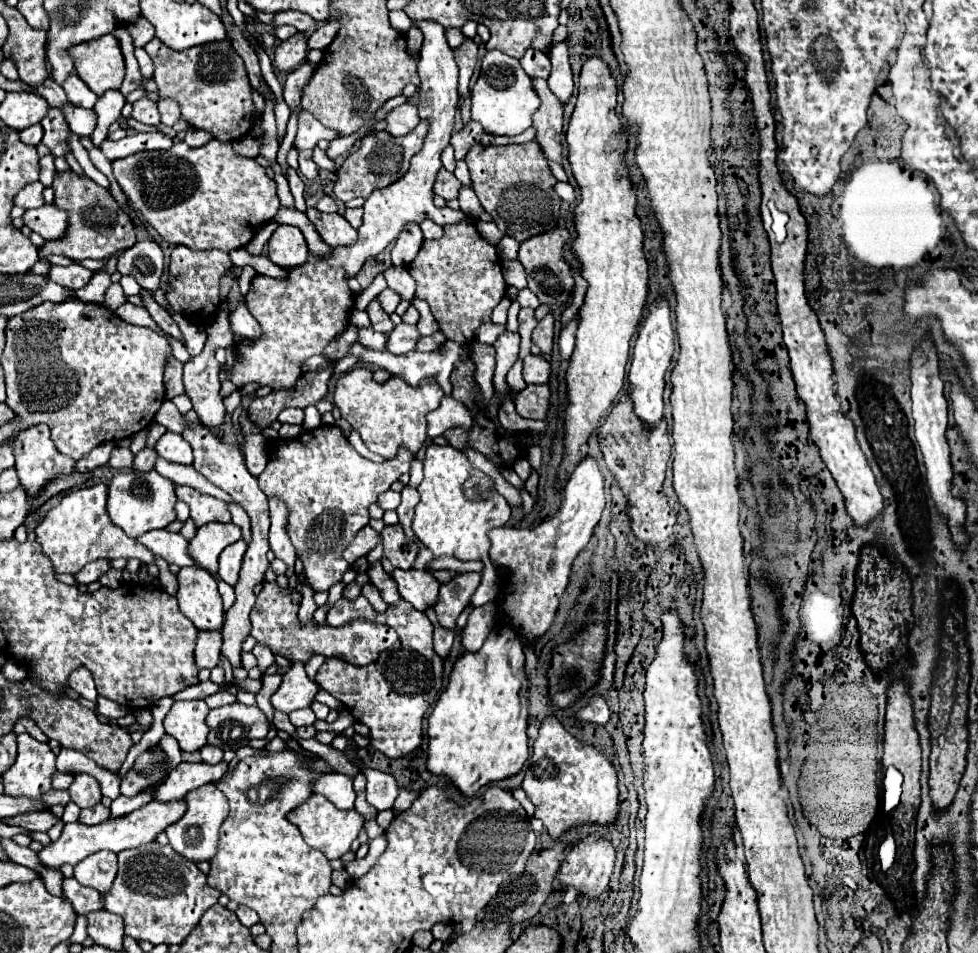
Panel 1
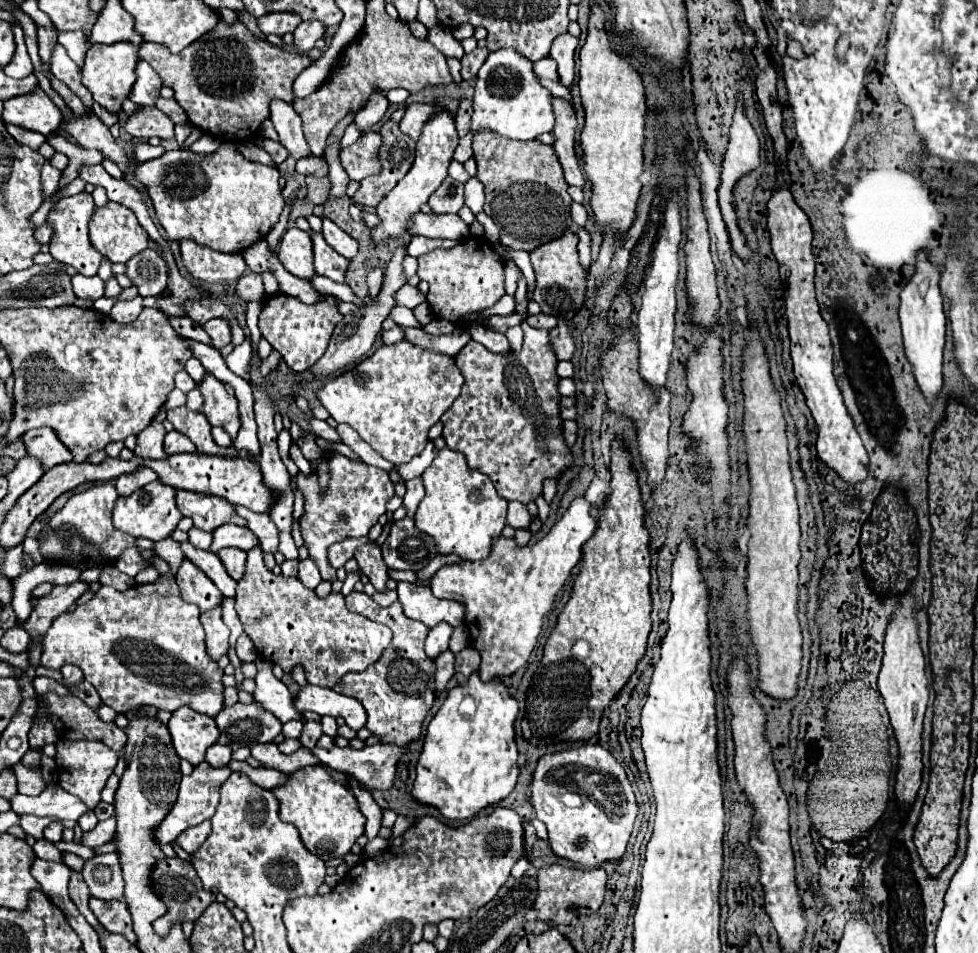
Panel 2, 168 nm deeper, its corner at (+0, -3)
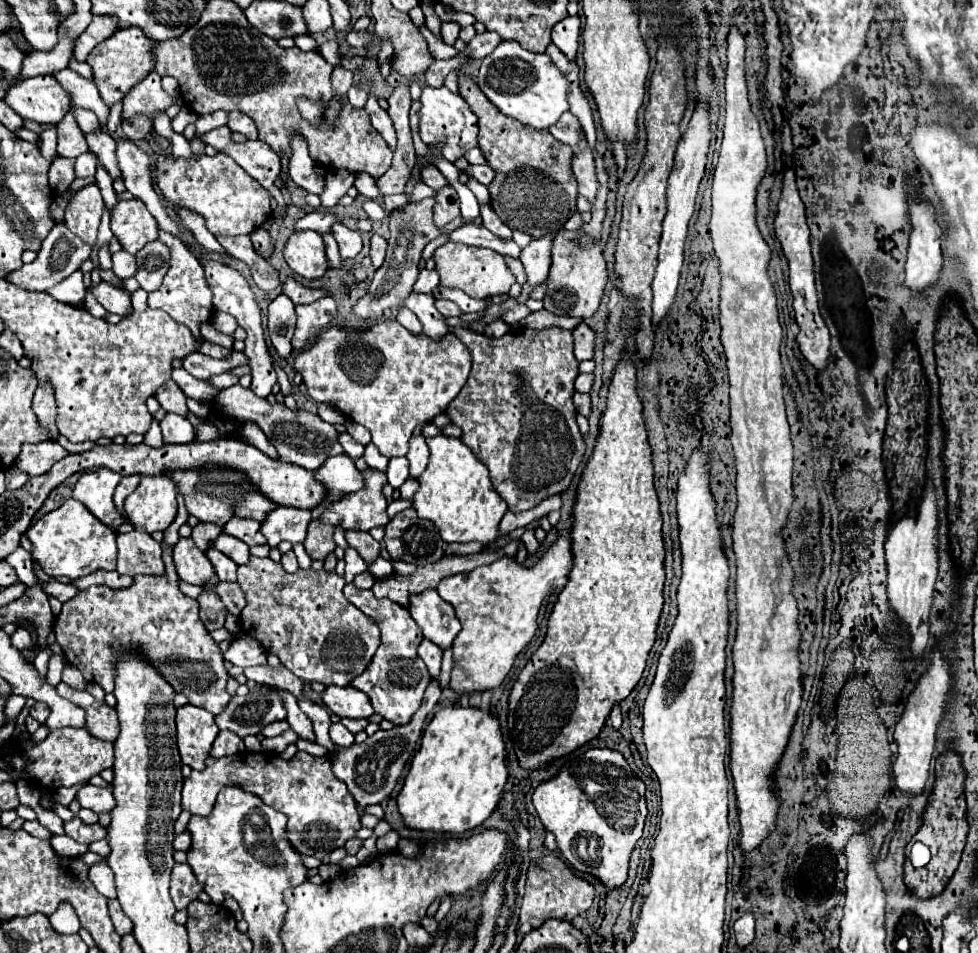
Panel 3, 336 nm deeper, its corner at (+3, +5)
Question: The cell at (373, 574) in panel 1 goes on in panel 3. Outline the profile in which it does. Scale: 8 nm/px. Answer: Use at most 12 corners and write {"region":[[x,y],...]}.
{"region":[[346,531],[346,541],[370,565],[380,543],[364,531]]}

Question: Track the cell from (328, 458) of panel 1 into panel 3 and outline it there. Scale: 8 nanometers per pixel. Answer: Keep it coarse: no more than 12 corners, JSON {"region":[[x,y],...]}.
{"region":[[364,471],[366,487],[332,503],[322,521],[342,529],[384,527],[386,473]]}

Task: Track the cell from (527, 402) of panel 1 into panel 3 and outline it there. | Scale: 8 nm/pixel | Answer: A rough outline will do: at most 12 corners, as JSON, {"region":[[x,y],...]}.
{"region":[[576,393],[574,405],[580,415],[590,417],[590,395]]}

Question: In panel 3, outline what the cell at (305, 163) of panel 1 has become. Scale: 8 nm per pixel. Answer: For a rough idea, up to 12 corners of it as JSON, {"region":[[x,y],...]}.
{"region":[[240,111],[230,113],[228,127],[246,139],[258,139],[252,119]]}

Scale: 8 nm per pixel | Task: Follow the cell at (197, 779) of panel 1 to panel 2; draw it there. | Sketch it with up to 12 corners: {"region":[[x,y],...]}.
{"region":[[241,761],[227,765],[231,771],[247,773],[257,785],[265,789],[283,787],[289,775],[251,767]]}

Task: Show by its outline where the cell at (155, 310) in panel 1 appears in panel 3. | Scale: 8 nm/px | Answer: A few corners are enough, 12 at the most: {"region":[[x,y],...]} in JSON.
{"region":[[252,423],[242,425],[244,439],[256,449],[279,458],[276,447]]}

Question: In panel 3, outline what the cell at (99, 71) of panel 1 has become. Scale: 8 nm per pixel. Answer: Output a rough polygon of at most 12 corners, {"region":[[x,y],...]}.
{"region":[[138,27],[118,29],[88,57],[100,97],[122,101],[154,69]]}

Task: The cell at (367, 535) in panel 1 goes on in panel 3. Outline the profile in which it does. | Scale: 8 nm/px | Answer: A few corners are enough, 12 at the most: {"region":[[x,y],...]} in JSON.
{"region":[[320,517],[308,525],[304,541],[312,559],[322,559],[336,549],[334,527]]}

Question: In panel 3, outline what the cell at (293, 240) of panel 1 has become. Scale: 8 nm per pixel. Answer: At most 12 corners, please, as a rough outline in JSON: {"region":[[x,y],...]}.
{"region":[[292,233],[284,259],[310,281],[328,269],[324,239]]}

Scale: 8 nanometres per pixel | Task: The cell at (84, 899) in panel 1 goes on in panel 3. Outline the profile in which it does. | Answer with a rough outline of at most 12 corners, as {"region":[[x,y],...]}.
{"region":[[116,899],[108,901],[118,935],[132,933],[132,923]]}

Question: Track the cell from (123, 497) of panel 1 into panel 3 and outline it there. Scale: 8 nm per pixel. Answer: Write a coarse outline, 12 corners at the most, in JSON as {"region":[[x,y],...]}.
{"region":[[142,477],[126,499],[136,529],[164,531],[176,517],[176,485]]}

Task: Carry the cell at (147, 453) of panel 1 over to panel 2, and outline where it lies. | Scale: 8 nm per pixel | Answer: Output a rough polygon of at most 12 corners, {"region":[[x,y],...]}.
{"region":[[149,467],[119,475],[115,487],[119,495],[131,495],[157,479]]}

